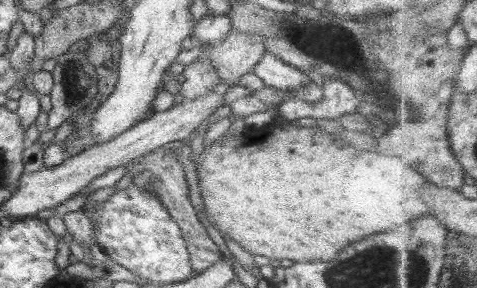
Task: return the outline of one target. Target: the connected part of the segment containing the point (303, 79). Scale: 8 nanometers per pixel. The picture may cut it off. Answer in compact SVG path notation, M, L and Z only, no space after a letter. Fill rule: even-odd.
M269 52L264 53L264 56L259 60L253 71L261 81L264 81L264 85L267 88L294 90L307 82L311 82L310 78L303 71L291 67L279 57L275 57Z

